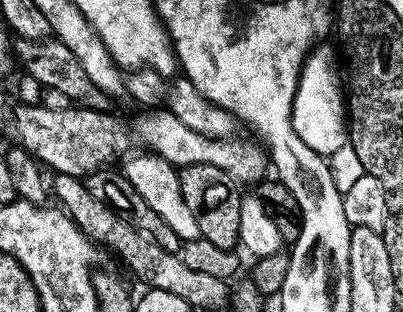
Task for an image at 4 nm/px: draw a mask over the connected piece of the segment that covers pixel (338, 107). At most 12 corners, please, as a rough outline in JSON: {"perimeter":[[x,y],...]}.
{"perimeter":[[329,43],[306,57],[297,141],[329,159],[347,145],[347,93]]}

